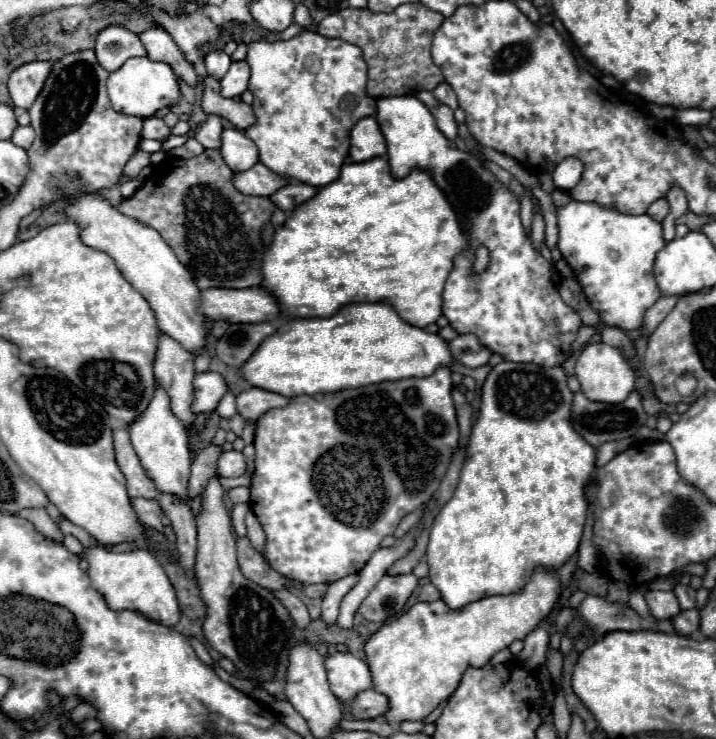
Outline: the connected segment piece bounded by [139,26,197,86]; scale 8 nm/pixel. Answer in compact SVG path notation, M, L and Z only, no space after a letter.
M155 26L155 28L141 32L139 38L147 50L147 58L167 62L179 78L183 78L187 84L195 86L197 76L193 72L193 66L183 58L181 50L173 42L173 38L161 26Z

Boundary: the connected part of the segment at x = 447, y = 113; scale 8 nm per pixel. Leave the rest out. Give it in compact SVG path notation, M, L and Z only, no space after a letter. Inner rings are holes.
M421 90L419 94L417 94L417 98L431 110L431 114L435 116L435 122L437 122L437 128L449 138L449 140L453 140L455 136L457 136L457 122L455 122L455 118L453 118L453 110L449 108L449 106L445 106L445 104L441 104L431 92L427 92L427 90Z

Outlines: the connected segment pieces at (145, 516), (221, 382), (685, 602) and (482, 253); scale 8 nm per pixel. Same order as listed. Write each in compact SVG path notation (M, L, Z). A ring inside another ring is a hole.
M131 498L131 504L139 516L139 520L157 530L163 536L163 524L161 524L161 508L157 504L157 500L147 500L147 498Z
M203 372L197 374L193 380L195 388L195 400L193 400L193 412L213 412L221 398L227 394L227 382L217 372Z
M677 584L673 592L677 594L677 600L679 600L681 610L691 610L691 608L695 608L695 598L691 598L691 586Z
M485 246L475 248L475 262L473 262L473 274L485 272L489 266L489 250Z

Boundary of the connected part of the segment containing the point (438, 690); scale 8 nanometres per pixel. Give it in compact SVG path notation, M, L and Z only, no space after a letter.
M537 566L531 574L531 580L521 588L521 592L507 596L487 596L477 602L467 604L465 608L451 610L443 600L435 602L417 602L403 616L383 624L365 644L367 664L373 674L373 688L389 696L389 716L387 722L403 720L423 720L427 718L443 700L447 700L459 686L467 668L483 668L489 660L513 640L525 640L555 608L561 594L561 580L555 570Z

